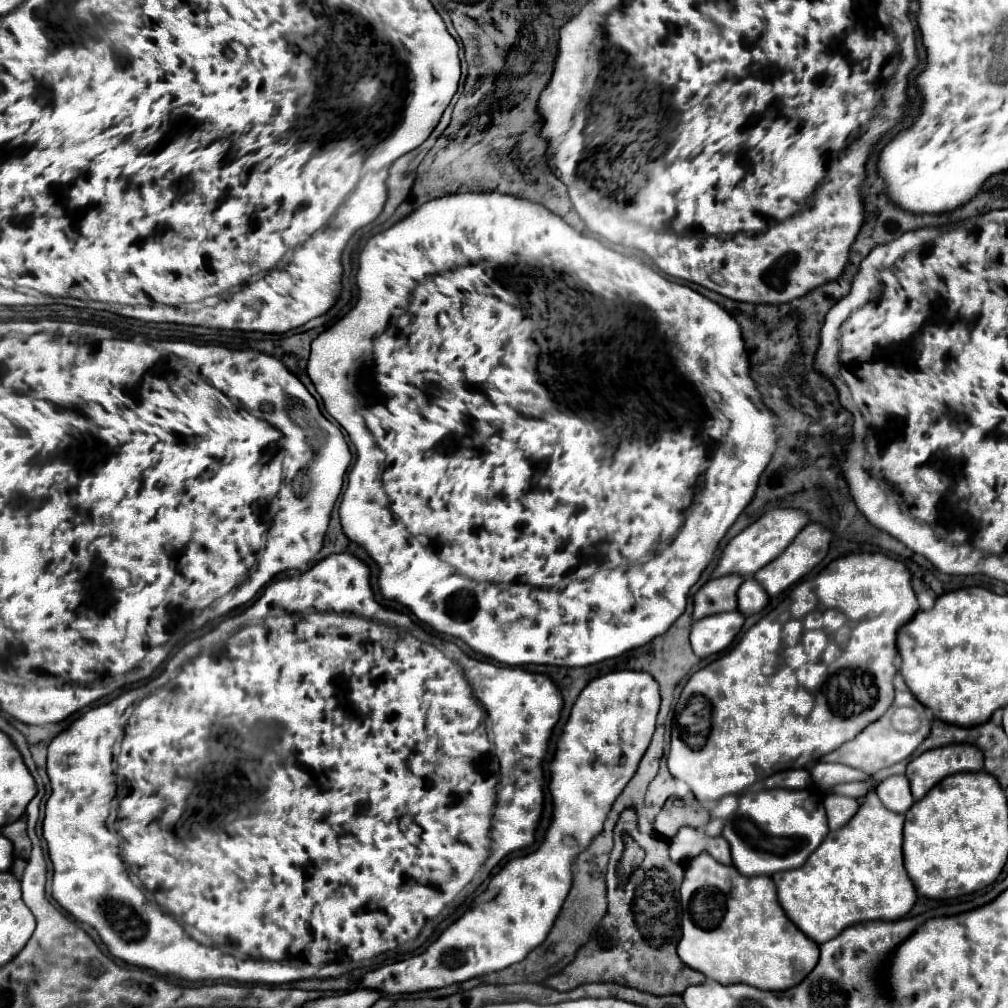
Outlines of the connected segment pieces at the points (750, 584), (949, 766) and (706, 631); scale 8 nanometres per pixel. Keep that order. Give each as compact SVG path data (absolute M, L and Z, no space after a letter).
M747 578L741 584L737 596L739 596L739 610L743 614L755 614L769 602L767 592L763 592L763 588L753 578Z
M949 744L923 752L907 764L907 780L911 784L911 794L915 800L923 798L939 780L957 772L979 772L983 768L983 754L971 744Z
M735 610L719 616L705 616L697 620L691 630L691 646L699 658L719 654L729 648L733 638L739 634L745 616Z

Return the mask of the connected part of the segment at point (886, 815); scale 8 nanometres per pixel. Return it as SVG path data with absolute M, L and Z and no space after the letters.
M869 792L867 800L861 804L859 812L847 822L847 826L829 832L823 844L807 858L807 862L801 868L773 874L771 878L777 886L779 904L783 906L791 922L797 924L797 928L811 940L823 944L839 936L847 926L853 926L857 922L899 920L907 916L917 900L917 892L903 864L901 828L903 828L903 816L887 810L877 798L877 794Z

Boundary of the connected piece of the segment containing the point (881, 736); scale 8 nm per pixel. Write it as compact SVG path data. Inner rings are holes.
M895 692L895 700L891 704L891 708L875 722L871 722L867 728L863 728L863 732L859 732L859 736L855 736L855 740L849 740L847 744L841 744L835 752L829 752L827 756L823 756L821 760L827 760L827 762L841 762L841 764L849 764L851 768L857 768L869 776L873 776L877 770L881 768L887 768L887 766L893 766L905 758L909 758L915 748L929 736L931 732L931 720L927 718L927 708L923 704L919 704L919 700L911 694L911 692ZM899 706L913 706L919 710L921 714L921 728L917 732L911 732L911 734L905 734L905 732L897 732L893 726L891 726L891 714L899 708Z

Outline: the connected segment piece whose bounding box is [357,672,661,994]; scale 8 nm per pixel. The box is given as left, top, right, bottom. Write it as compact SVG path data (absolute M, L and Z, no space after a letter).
M611 672L591 680L591 684L587 684L583 692L577 696L569 720L563 726L563 734L557 742L557 750L549 762L549 790L555 804L551 826L539 850L527 856L511 858L499 870L499 874L491 878L487 889L477 897L478 900L475 900L471 908L459 920L455 920L423 954L363 974L357 988L379 990L381 994L413 994L421 990L443 988L481 976L485 972L503 970L511 964L521 962L531 950L541 946L549 930L553 928L553 922L571 890L571 866L575 862L575 856L583 852L593 842L593 838L603 830L603 822L607 820L613 802L623 792L627 782L633 778L637 764L651 742L659 702L659 684L647 672Z

